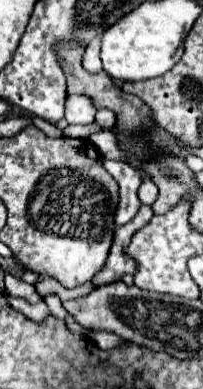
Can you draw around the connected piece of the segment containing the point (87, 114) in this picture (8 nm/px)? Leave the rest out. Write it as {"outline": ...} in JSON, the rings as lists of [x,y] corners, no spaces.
{"outline":[[[70,93],[65,104],[64,118],[69,125],[88,124],[94,121],[96,108],[92,99]]]}

